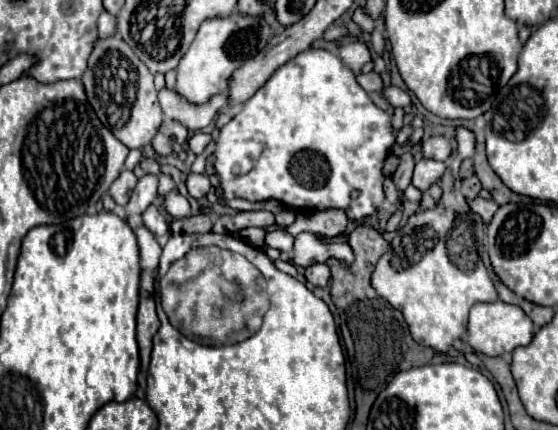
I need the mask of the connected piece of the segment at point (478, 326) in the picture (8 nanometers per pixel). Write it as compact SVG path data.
M502 300L496 302L478 302L470 310L470 322L468 322L468 344L486 356L502 356L504 352L512 352L518 346L530 344L534 336L534 324L524 314L520 306L506 304Z

